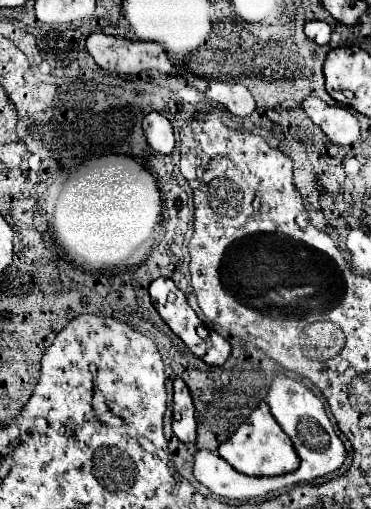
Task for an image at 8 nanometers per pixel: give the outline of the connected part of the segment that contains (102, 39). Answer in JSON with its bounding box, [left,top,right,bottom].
[86,33,176,73]

